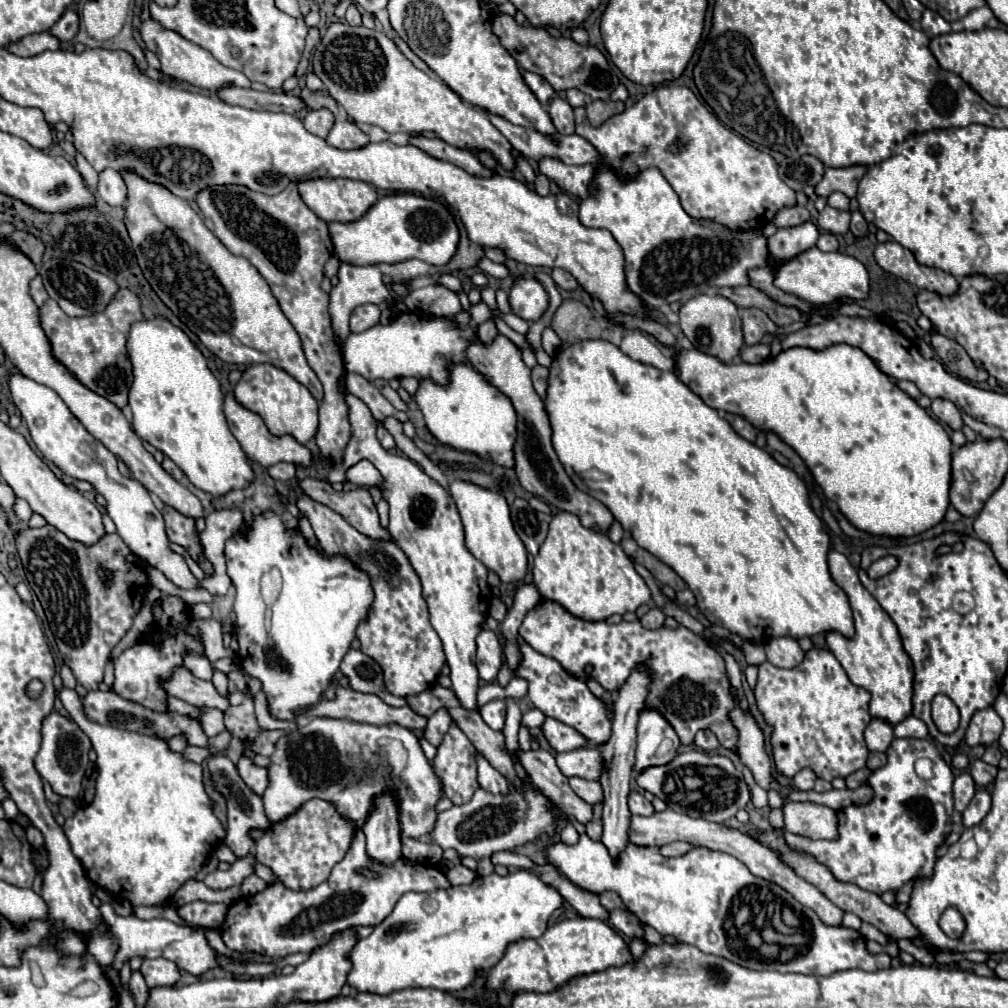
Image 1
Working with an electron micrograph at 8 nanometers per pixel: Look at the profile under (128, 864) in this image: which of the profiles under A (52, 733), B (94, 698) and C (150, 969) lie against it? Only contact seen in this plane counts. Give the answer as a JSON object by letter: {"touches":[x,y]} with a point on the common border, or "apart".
{"A":{"touches":[83,732]},"B":{"touches":[117,727]},"C":"apart"}

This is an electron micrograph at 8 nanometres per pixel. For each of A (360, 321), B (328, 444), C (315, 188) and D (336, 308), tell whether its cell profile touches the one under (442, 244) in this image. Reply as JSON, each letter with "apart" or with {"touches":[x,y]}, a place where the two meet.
{"A":"apart","B":{"touches":[331,249]},"C":{"touches":[358,217]},"D":{"touches":[361,265]}}

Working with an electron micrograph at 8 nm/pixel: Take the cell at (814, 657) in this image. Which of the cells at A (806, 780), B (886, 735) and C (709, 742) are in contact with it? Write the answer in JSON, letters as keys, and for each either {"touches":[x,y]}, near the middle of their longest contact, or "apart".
{"A":{"touches":[807,767]},"B":{"touches":[864,736]},"C":"apart"}

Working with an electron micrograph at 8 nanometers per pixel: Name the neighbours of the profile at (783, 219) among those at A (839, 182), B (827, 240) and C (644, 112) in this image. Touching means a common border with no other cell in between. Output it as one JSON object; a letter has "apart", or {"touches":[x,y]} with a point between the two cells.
{"A":"apart","B":"apart","C":{"touches":[782,207]}}

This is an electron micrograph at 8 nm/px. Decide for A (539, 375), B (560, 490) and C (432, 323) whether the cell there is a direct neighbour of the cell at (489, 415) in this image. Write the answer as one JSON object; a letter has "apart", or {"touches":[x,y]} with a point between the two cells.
{"A":"apart","B":{"touches":[508,402]},"C":{"touches":[449,376]}}

